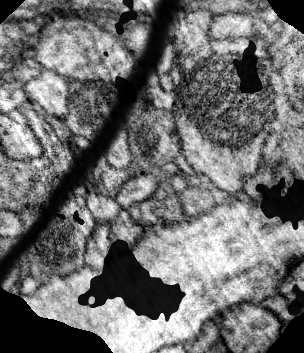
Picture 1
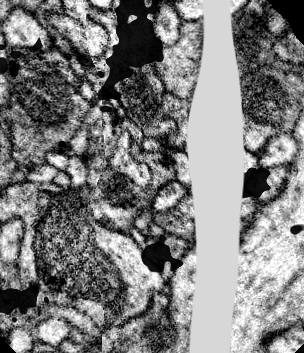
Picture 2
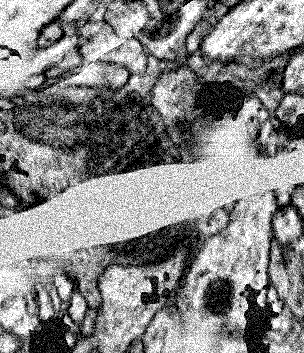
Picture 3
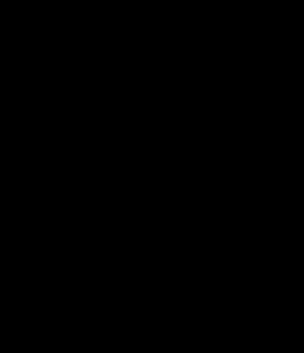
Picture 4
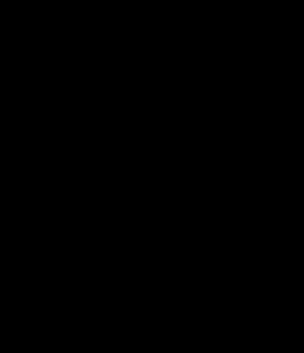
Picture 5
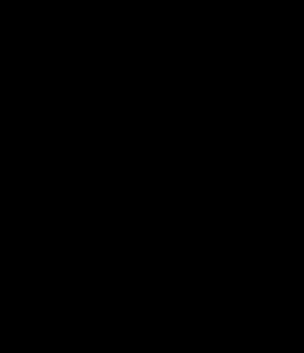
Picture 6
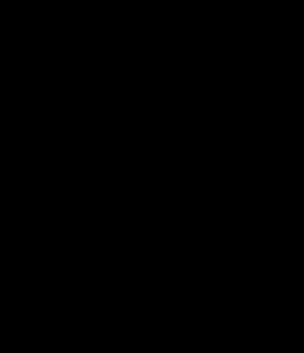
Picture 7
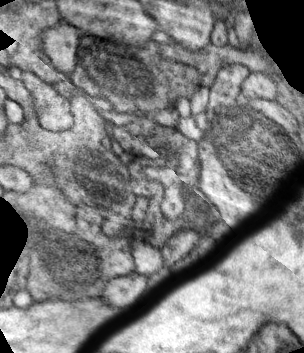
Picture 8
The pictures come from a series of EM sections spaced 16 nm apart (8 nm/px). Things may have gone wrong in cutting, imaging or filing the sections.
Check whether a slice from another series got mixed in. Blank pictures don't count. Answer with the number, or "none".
3

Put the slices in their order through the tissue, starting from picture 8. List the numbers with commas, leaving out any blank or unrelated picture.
8, 2, 1

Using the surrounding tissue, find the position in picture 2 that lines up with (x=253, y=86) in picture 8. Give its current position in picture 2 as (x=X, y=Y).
(x=12, y=231)

